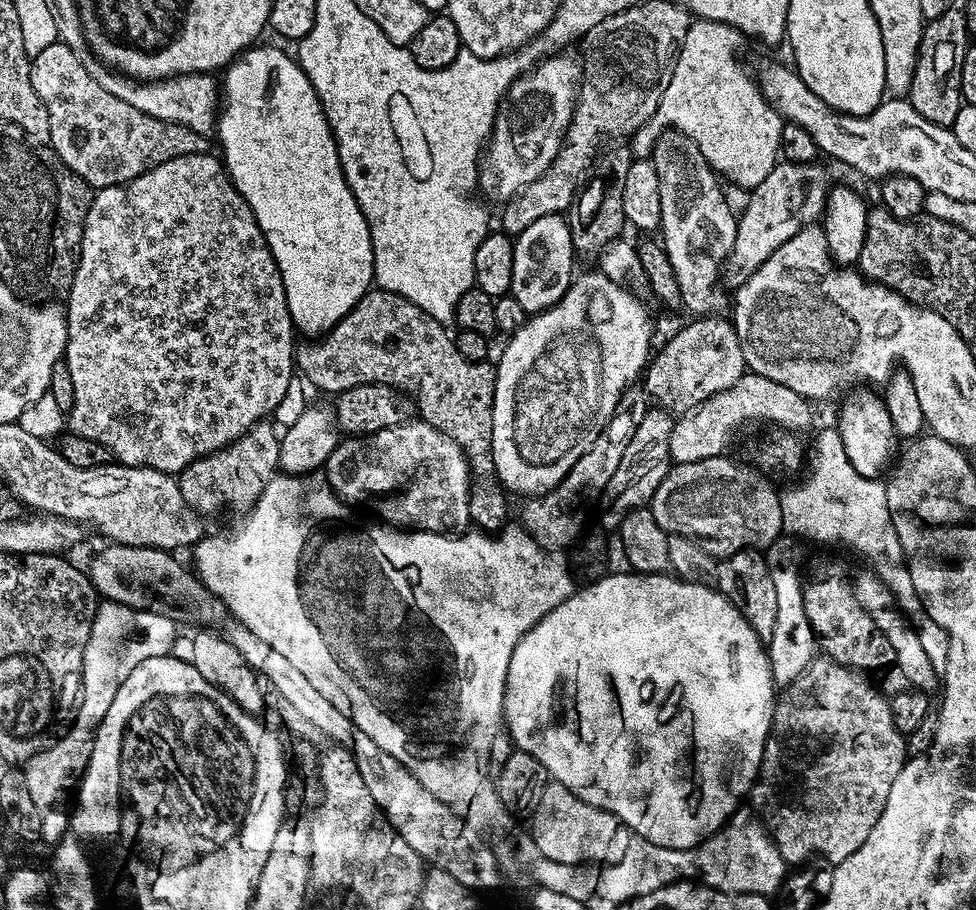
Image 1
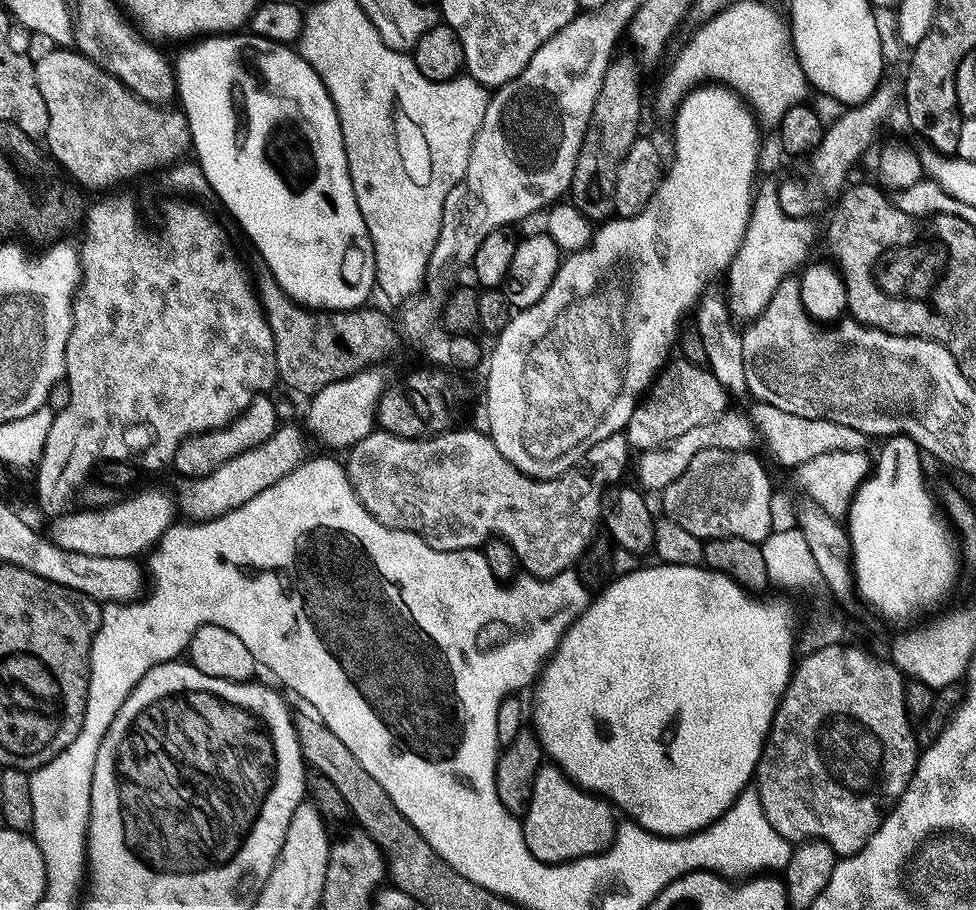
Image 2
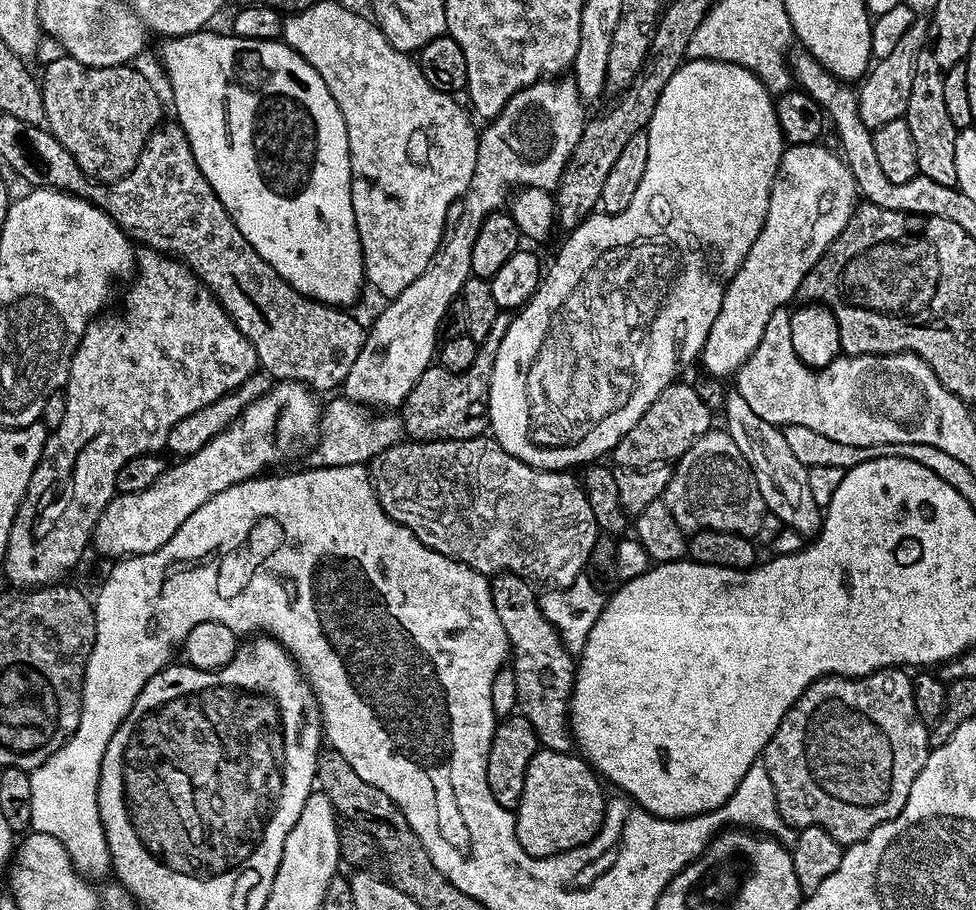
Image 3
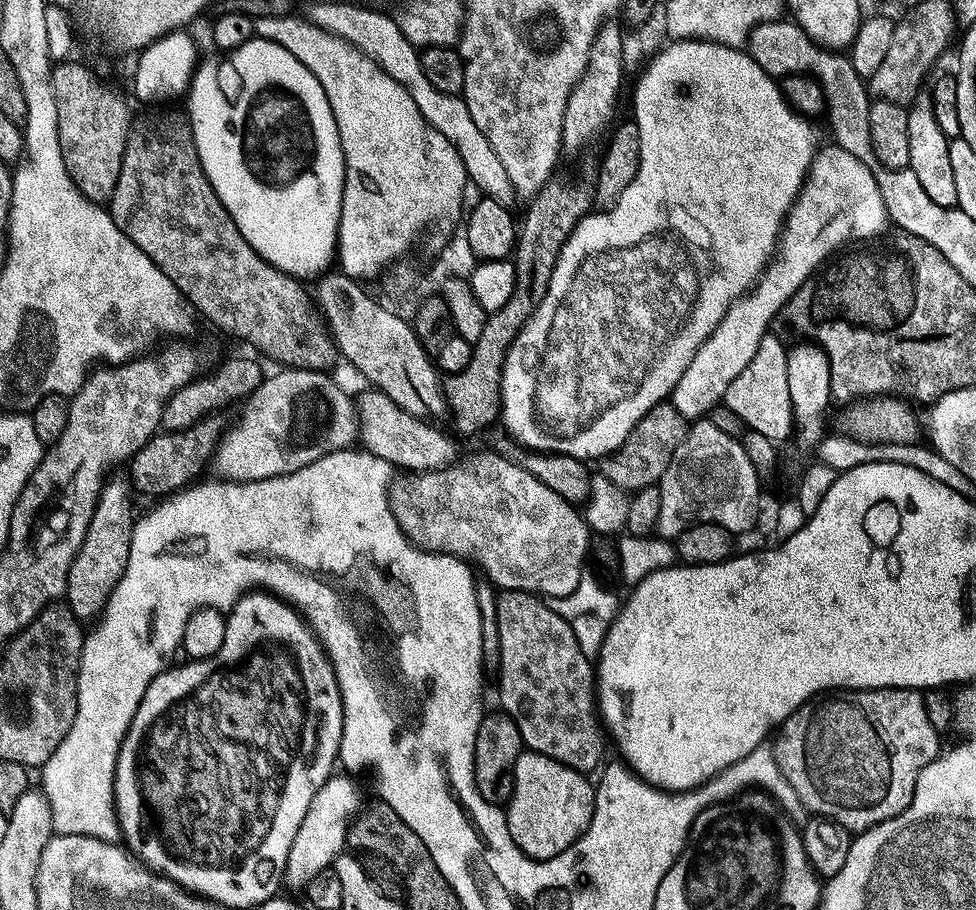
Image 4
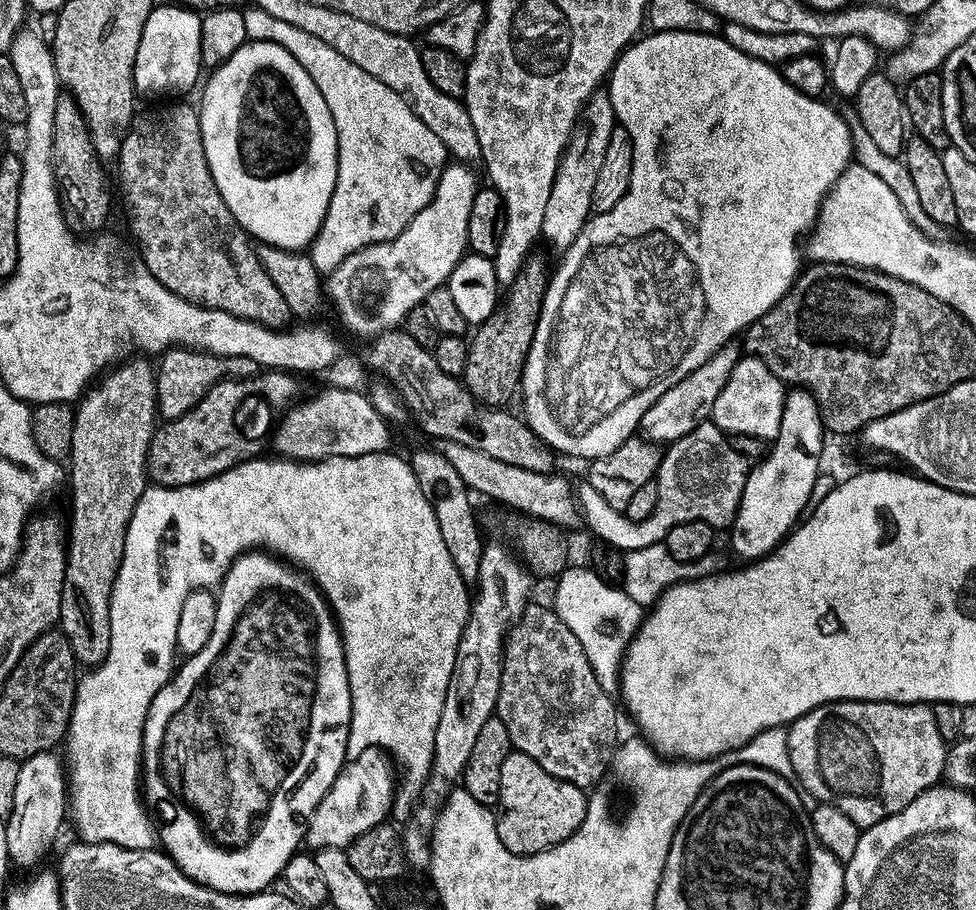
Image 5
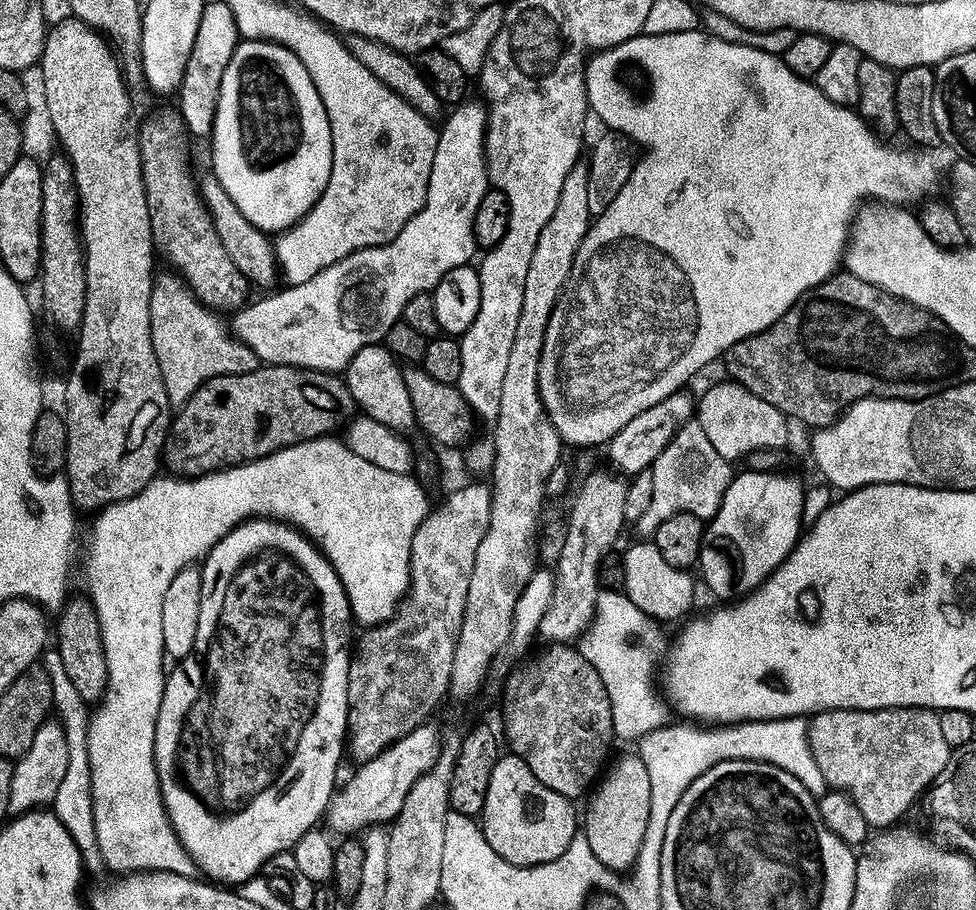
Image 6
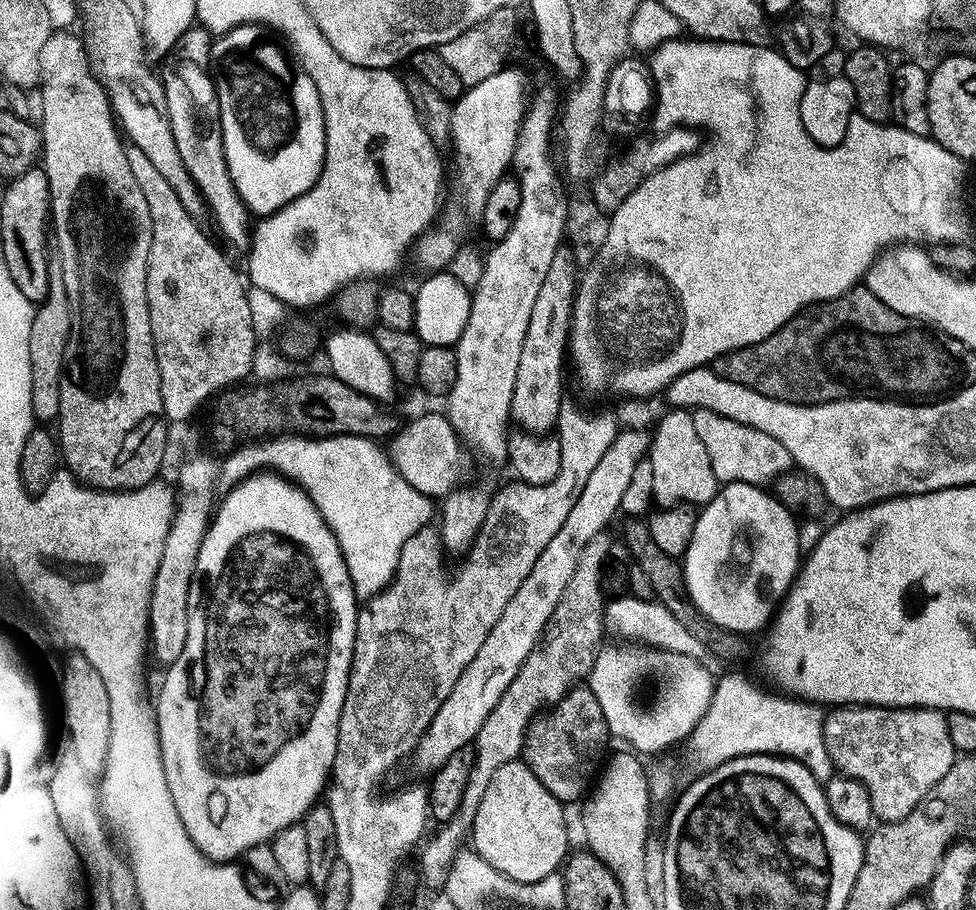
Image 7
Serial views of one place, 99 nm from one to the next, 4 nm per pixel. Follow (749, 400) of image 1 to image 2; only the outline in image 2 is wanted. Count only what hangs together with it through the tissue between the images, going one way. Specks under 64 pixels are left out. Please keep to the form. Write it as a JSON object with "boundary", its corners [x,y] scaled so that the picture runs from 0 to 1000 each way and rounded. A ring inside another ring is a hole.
{"boundary":[[[776,443],[770,453],[770,462],[783,482],[783,488],[795,500],[795,505],[803,514],[816,516],[820,510],[839,503],[851,497],[885,497],[891,488],[891,480],[879,473],[871,473],[871,468],[863,468],[859,464],[850,464],[842,459],[822,459],[818,455],[805,455],[805,451],[797,451],[797,446]],[[746,451],[734,462],[714,468],[711,473],[705,473],[703,477],[678,489],[677,492],[667,492],[665,497],[656,497],[654,501],[656,507],[653,510],[651,507],[650,519],[652,514],[652,523],[656,526],[655,535],[661,542],[672,541],[672,543],[676,543],[679,542],[682,534],[686,534],[686,530],[691,530],[693,525],[699,525],[699,521],[703,521],[703,512],[707,512],[707,508],[711,508],[711,503],[715,499],[719,499],[719,495],[735,492],[736,495],[760,497],[769,493],[772,491],[769,488],[769,464],[760,454]]]}

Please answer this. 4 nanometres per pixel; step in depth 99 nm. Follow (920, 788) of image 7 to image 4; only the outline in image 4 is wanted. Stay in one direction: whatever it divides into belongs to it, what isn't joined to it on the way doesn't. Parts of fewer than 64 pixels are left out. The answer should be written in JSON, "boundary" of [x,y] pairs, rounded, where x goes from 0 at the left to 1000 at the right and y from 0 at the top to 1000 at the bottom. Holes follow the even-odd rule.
{"boundary":[[[886,756],[841,763],[817,778],[798,797],[797,804],[799,810],[793,816],[793,830],[801,851],[805,851],[808,867],[828,866],[831,891],[859,903],[874,916],[928,890],[939,867],[941,851],[964,825],[964,810],[949,789],[946,764],[933,756]]]}

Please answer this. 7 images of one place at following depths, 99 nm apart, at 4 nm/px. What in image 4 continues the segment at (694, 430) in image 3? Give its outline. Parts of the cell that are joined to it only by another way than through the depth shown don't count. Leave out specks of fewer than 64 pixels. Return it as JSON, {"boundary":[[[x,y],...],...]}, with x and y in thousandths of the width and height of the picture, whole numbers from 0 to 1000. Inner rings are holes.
{"boundary":[[[686,442],[672,444],[652,466],[650,473],[645,473],[641,486],[637,486],[637,490],[622,502],[623,511],[617,514],[617,522],[644,543],[655,536],[667,536],[682,516],[691,495],[695,495],[704,480],[705,464],[701,457]]]}

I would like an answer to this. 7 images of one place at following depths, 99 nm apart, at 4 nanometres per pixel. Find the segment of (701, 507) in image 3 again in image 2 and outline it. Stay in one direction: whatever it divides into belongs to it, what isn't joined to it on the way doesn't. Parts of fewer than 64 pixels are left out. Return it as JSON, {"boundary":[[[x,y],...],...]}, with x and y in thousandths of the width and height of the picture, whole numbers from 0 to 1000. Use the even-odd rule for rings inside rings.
{"boundary":[[[719,495],[719,499],[703,512],[703,521],[680,536],[679,566],[722,596],[736,591],[764,591],[764,596],[780,599],[792,585],[789,554],[793,535],[787,529],[782,508],[770,499],[766,495]]]}

